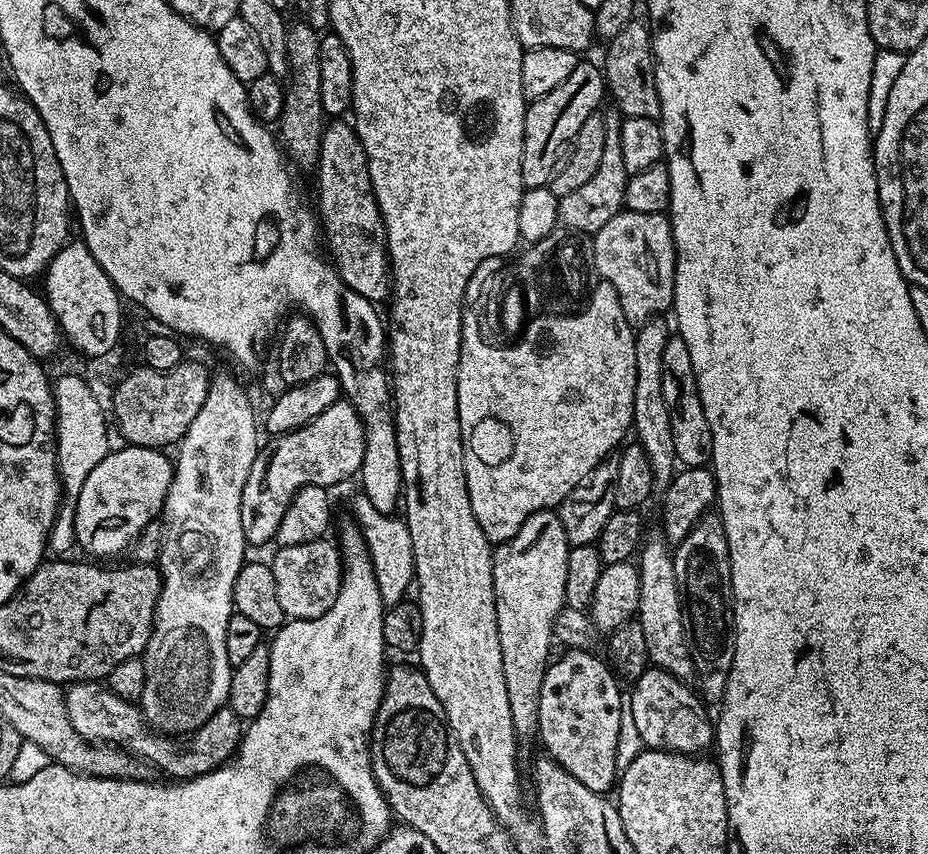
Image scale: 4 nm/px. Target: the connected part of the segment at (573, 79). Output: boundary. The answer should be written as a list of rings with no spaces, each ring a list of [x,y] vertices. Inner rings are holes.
[[[578,62],[570,78],[566,78],[562,86],[557,86],[555,90],[550,90],[550,94],[531,101],[525,107],[522,146],[522,182],[525,188],[543,188],[551,185],[552,177],[556,175],[558,161],[566,146],[571,145],[582,122],[597,115],[599,108],[596,107],[603,100],[606,100],[606,85],[601,65]]]

